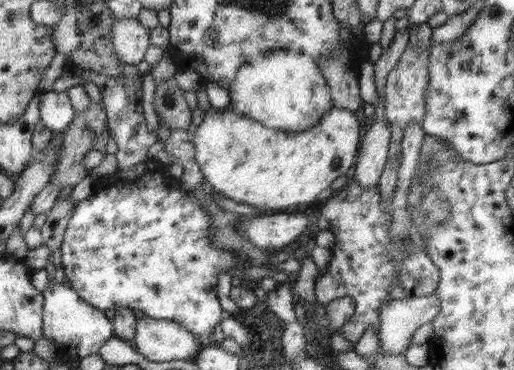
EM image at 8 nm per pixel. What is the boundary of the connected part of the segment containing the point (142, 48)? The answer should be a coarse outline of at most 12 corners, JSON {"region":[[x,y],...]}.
{"region":[[138,18],[114,19],[119,61],[137,65],[150,47]]}

